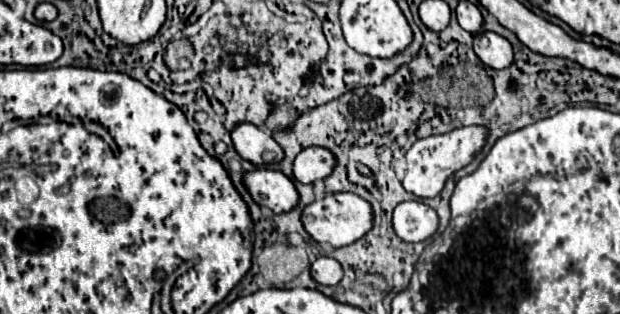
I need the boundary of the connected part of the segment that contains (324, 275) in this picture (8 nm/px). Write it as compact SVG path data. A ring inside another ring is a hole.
M319 256L313 264L311 264L311 276L315 282L325 284L325 286L335 286L341 282L343 278L343 268L337 260L329 258L329 256Z

